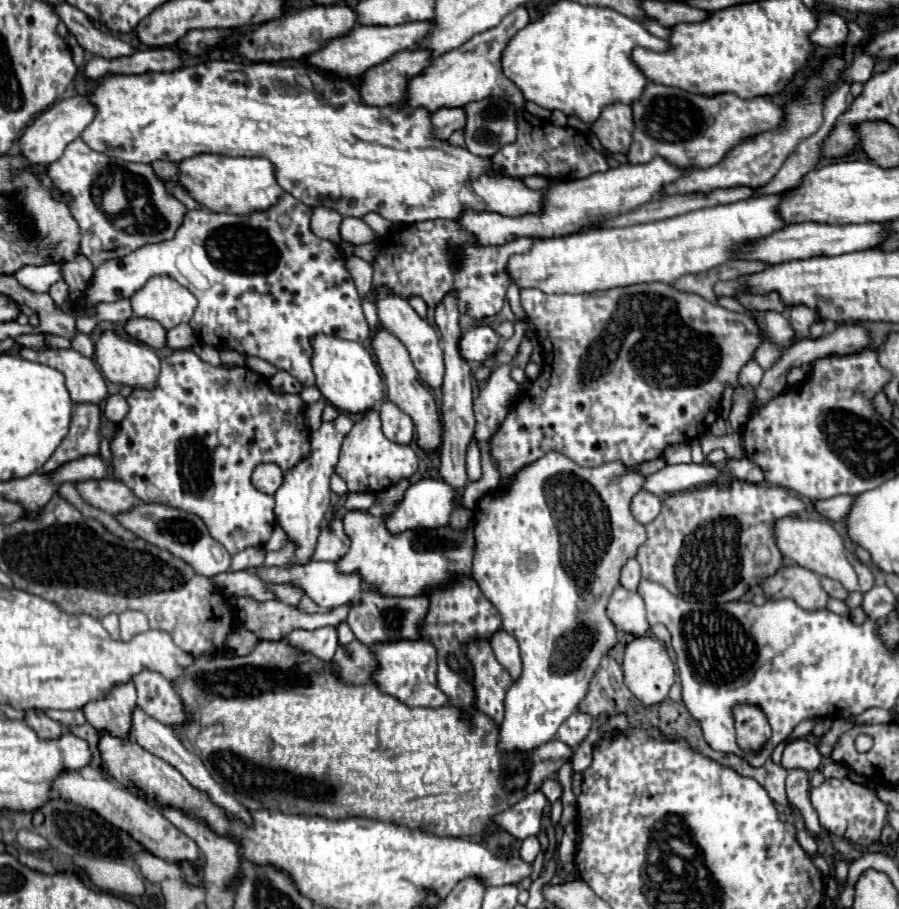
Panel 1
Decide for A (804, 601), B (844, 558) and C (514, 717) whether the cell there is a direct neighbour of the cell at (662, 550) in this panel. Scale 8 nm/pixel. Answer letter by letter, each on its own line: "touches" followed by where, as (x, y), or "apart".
A: touches (772, 575)
B: touches (775, 533)
C: touches (643, 542)

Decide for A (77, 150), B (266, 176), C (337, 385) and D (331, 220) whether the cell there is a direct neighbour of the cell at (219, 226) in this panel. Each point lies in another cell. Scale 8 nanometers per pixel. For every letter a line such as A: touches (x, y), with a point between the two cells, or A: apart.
A: touches (145, 245)
B: touches (238, 213)
C: touches (312, 348)
D: touches (318, 234)

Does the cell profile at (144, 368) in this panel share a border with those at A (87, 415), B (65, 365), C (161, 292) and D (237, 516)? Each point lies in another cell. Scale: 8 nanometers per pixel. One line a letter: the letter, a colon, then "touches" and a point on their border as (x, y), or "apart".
A: apart
B: touches (99, 369)
C: apart
D: touches (155, 380)

